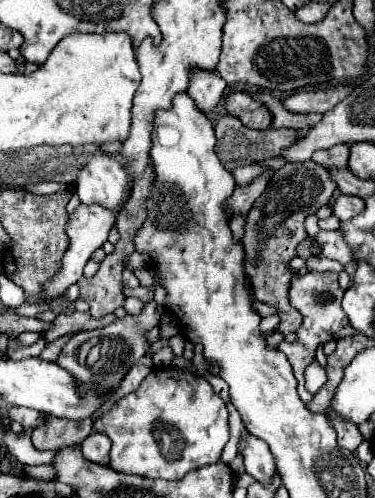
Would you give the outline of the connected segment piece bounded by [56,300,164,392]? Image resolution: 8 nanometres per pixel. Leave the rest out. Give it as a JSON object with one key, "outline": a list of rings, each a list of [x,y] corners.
{"outline":[[[150,300],[144,304],[144,308],[138,314],[126,314],[124,318],[114,320],[106,328],[78,332],[68,340],[68,344],[64,344],[56,362],[66,372],[70,372],[74,376],[74,380],[78,380],[78,384],[82,384],[82,386],[100,384],[102,390],[116,392],[122,378],[134,366],[134,362],[138,362],[150,350],[146,332],[152,330],[154,326],[158,326],[162,312],[164,312],[164,308],[160,304],[156,304],[154,300]]]}

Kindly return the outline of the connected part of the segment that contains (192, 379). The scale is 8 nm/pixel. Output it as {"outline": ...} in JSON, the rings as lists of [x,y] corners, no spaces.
{"outline":[[[176,368],[152,370],[142,380],[136,392],[124,396],[106,416],[94,422],[94,430],[106,434],[112,440],[110,468],[124,472],[124,474],[162,478],[162,480],[180,480],[192,470],[218,462],[230,438],[228,410],[226,410],[224,400],[212,390],[212,386],[204,378],[192,376],[186,372],[178,372]]]}

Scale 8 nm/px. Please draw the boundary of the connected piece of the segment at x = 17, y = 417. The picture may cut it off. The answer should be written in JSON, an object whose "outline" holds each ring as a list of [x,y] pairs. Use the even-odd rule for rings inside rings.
{"outline":[[[12,406],[8,410],[8,418],[12,422],[18,422],[22,424],[22,428],[36,428],[40,424],[44,424],[44,414],[42,412],[36,412],[32,408],[20,408],[20,406]]]}

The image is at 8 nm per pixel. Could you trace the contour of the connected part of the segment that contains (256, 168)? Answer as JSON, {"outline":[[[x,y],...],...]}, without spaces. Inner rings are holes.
{"outline":[[[254,162],[254,164],[246,164],[246,166],[234,168],[234,170],[232,170],[232,176],[234,176],[234,180],[236,180],[236,186],[246,186],[246,184],[250,184],[254,178],[258,178],[260,174],[270,172],[270,170],[272,170],[270,166],[262,166],[262,164],[258,164],[258,162]]]}

